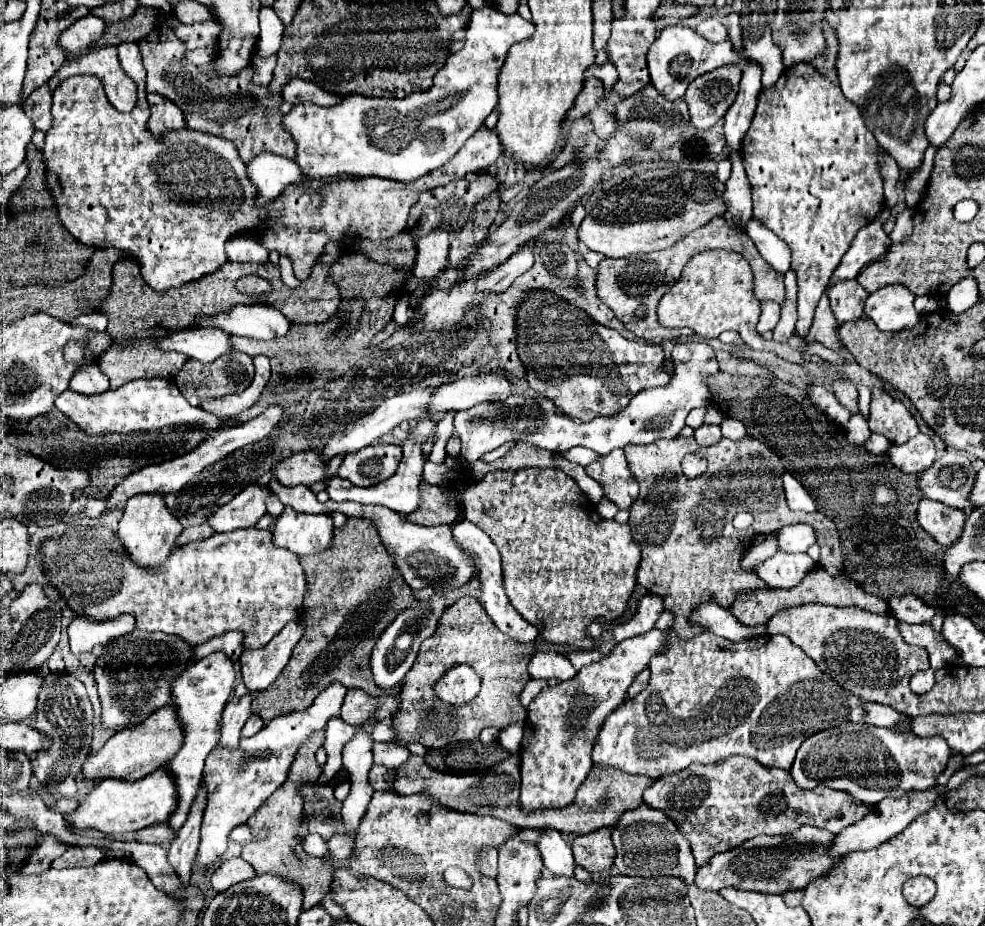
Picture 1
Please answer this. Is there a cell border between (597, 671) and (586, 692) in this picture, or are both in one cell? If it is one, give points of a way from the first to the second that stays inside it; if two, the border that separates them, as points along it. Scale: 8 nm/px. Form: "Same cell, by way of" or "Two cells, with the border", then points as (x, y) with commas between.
Same cell, by way of (590, 680)

